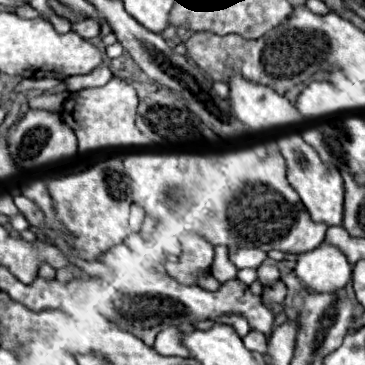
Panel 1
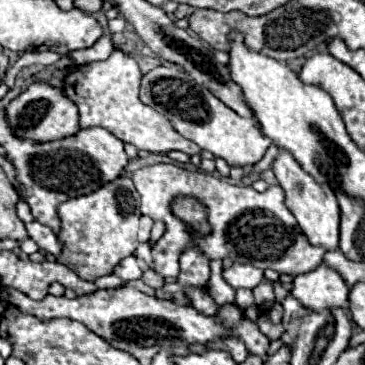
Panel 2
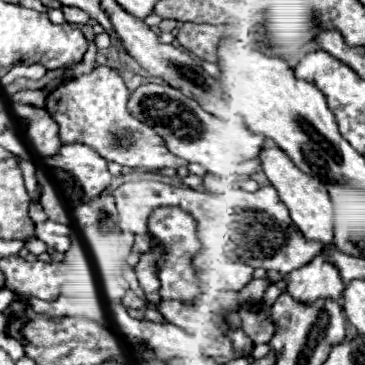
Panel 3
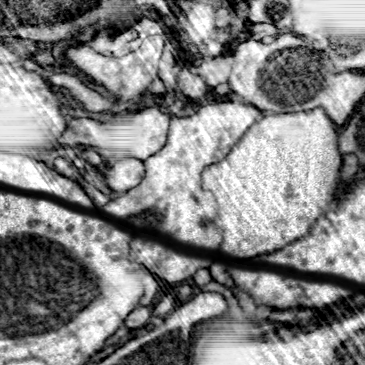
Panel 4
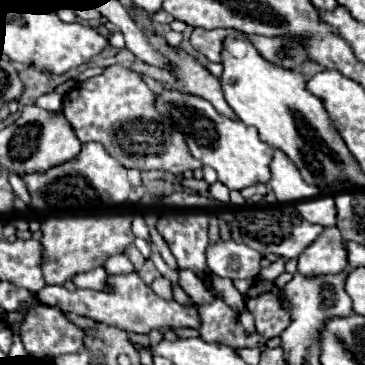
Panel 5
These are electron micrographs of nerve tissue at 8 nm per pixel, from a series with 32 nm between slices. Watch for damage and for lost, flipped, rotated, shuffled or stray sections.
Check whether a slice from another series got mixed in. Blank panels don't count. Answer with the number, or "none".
4

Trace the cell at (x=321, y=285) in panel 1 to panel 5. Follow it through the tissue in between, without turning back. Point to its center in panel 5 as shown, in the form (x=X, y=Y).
(x=327, y=256)

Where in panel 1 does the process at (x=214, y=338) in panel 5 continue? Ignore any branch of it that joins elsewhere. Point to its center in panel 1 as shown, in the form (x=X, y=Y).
(x=238, y=323)

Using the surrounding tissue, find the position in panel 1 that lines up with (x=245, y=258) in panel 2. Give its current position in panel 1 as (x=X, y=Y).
(x=249, y=242)

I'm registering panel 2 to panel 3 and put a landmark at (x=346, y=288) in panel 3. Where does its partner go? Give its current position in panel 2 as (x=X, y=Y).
(x=351, y=291)

